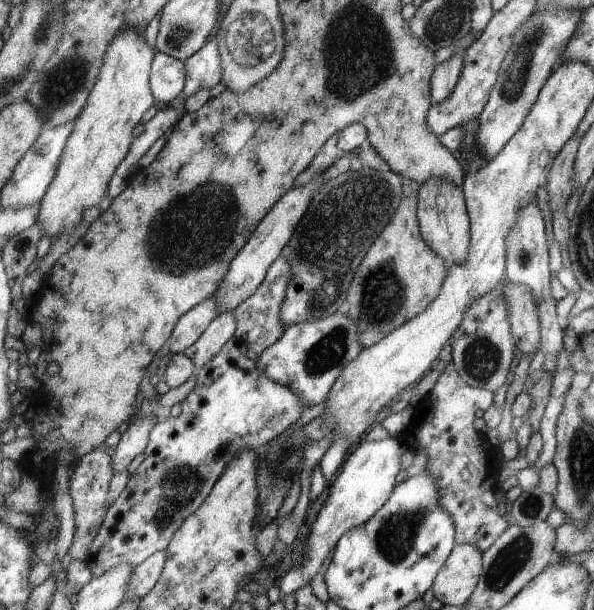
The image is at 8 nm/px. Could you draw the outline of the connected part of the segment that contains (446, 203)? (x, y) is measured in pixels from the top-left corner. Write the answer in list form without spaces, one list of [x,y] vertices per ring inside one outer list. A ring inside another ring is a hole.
[[[434,177],[419,185],[417,219],[420,221],[421,236],[433,248],[448,267],[462,265],[470,255],[472,243],[472,227],[469,221],[468,206],[466,205],[465,192],[462,187],[454,182]]]

